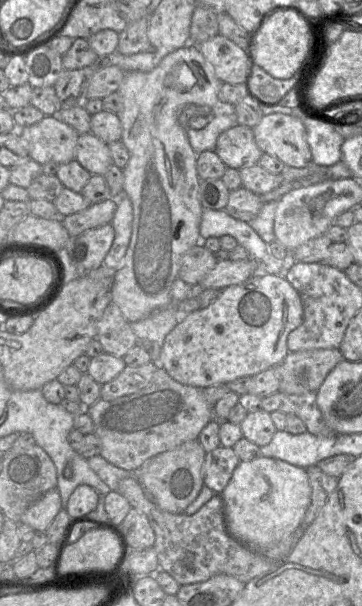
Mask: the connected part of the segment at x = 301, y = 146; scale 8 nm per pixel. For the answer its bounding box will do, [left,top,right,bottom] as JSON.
[252,113,313,168]

